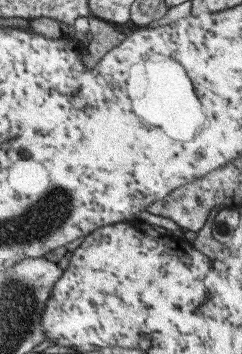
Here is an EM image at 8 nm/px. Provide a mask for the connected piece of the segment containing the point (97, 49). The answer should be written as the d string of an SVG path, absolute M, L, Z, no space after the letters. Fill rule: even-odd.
M87 16L86 18L88 18L92 41L88 44L88 53L82 58L86 68L93 68L107 52L124 41L125 35L118 30L116 24L110 24L110 22L100 20L95 16Z

